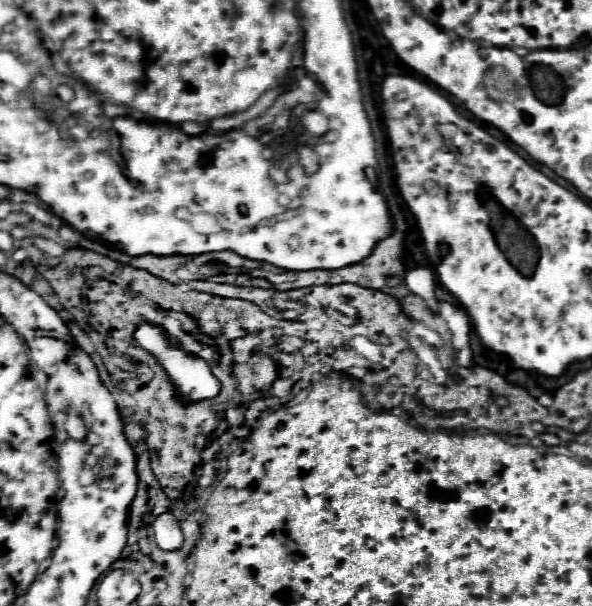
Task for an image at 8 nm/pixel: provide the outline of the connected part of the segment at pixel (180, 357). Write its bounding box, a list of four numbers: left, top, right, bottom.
[134,324,220,402]

